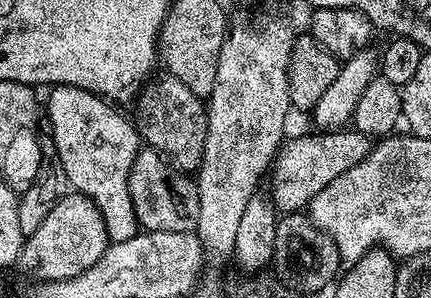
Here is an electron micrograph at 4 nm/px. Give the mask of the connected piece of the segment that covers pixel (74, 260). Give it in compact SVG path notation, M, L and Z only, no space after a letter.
M79 193L67 194L57 198L46 213L46 221L42 221L42 225L24 240L18 267L33 275L33 280L78 277L80 273L86 273L110 245L102 213L98 213L94 201Z

